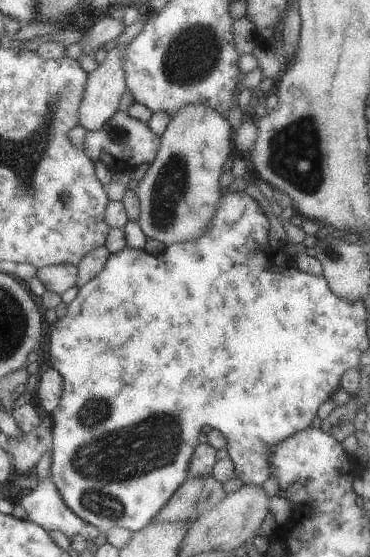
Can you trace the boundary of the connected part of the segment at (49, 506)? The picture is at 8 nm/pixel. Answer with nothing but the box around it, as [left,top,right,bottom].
[20,477,87,539]

